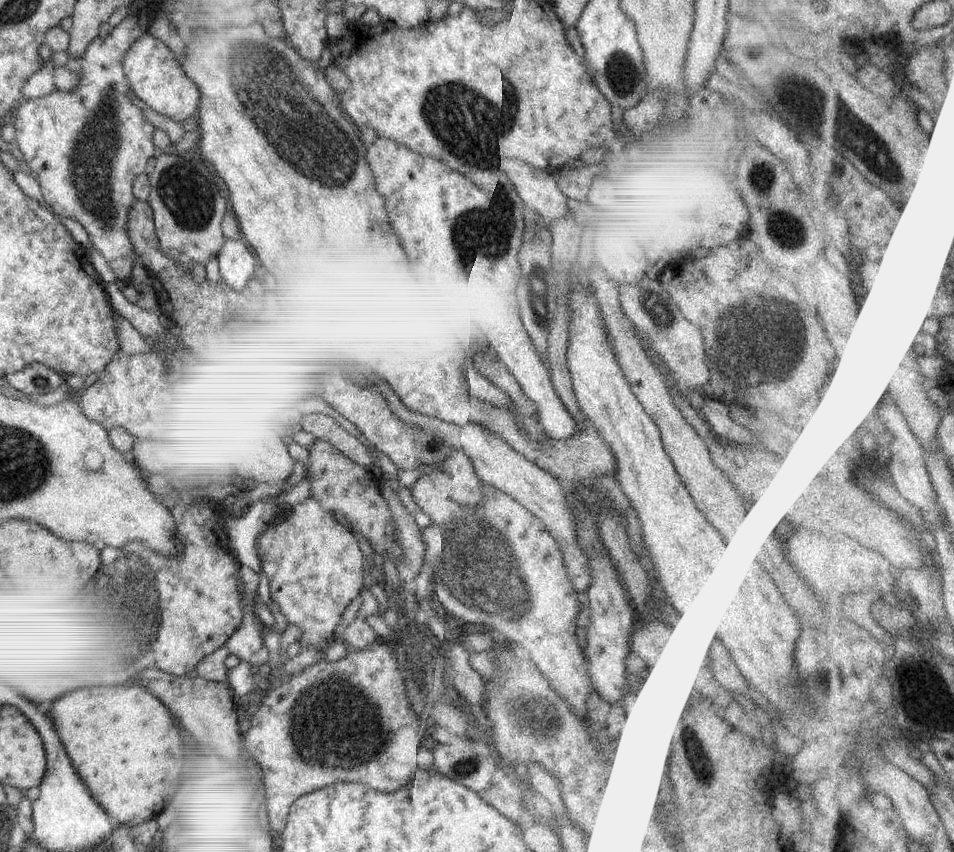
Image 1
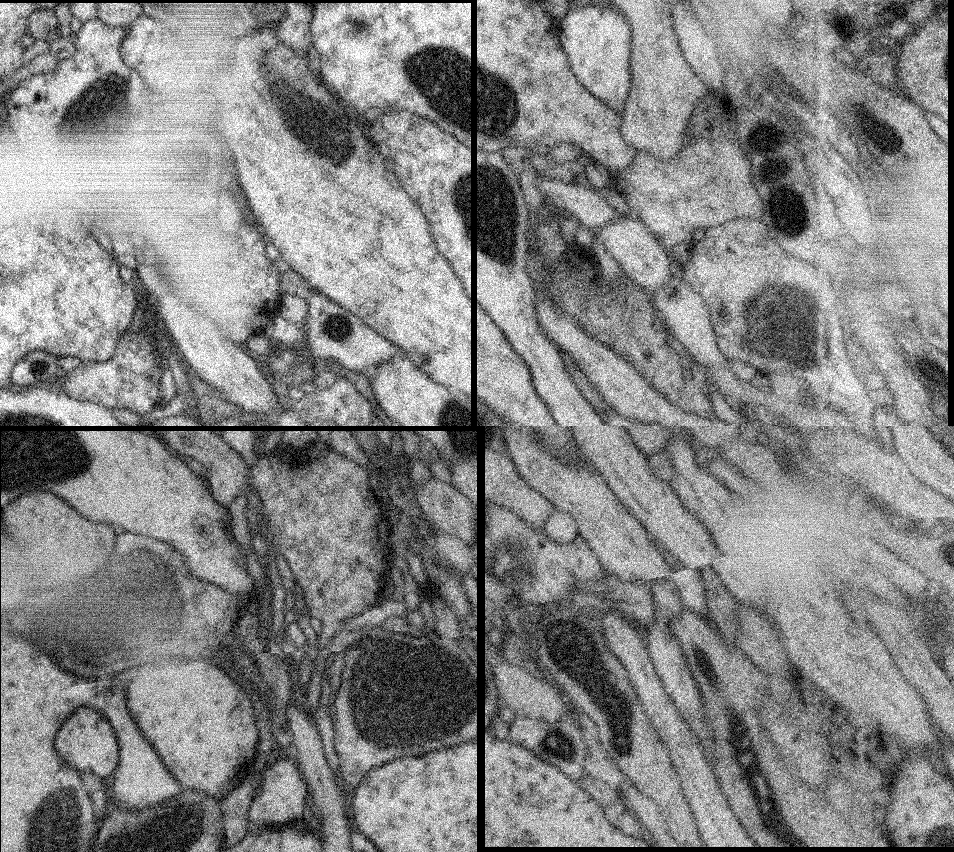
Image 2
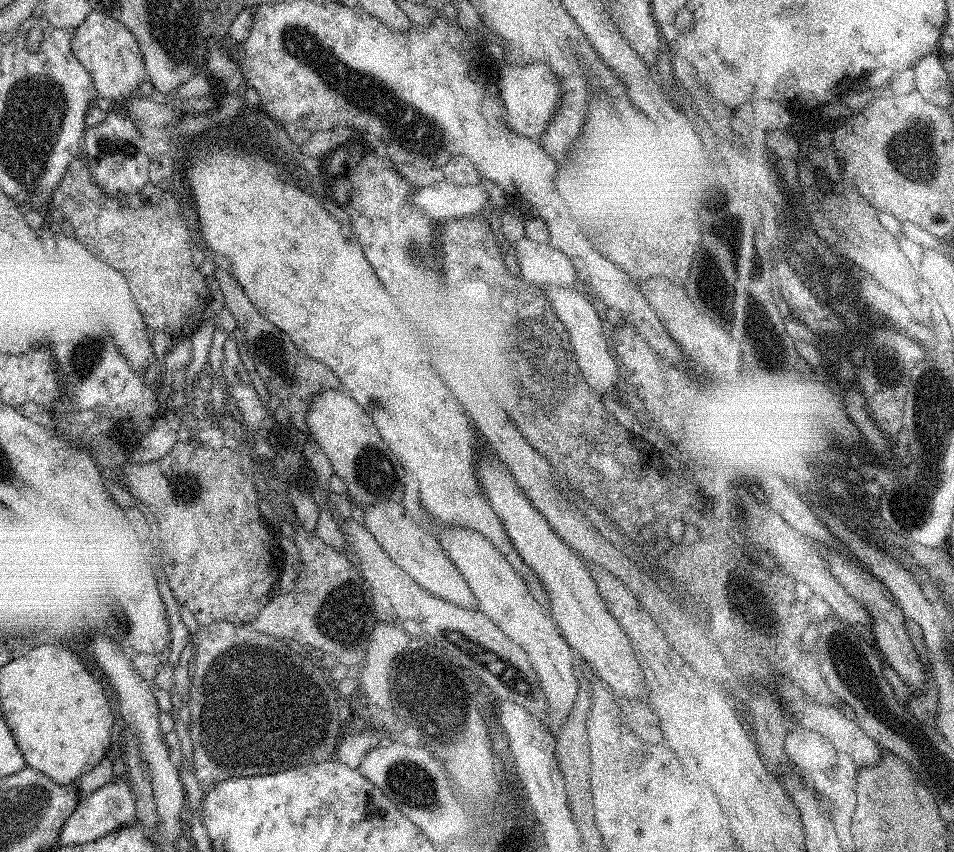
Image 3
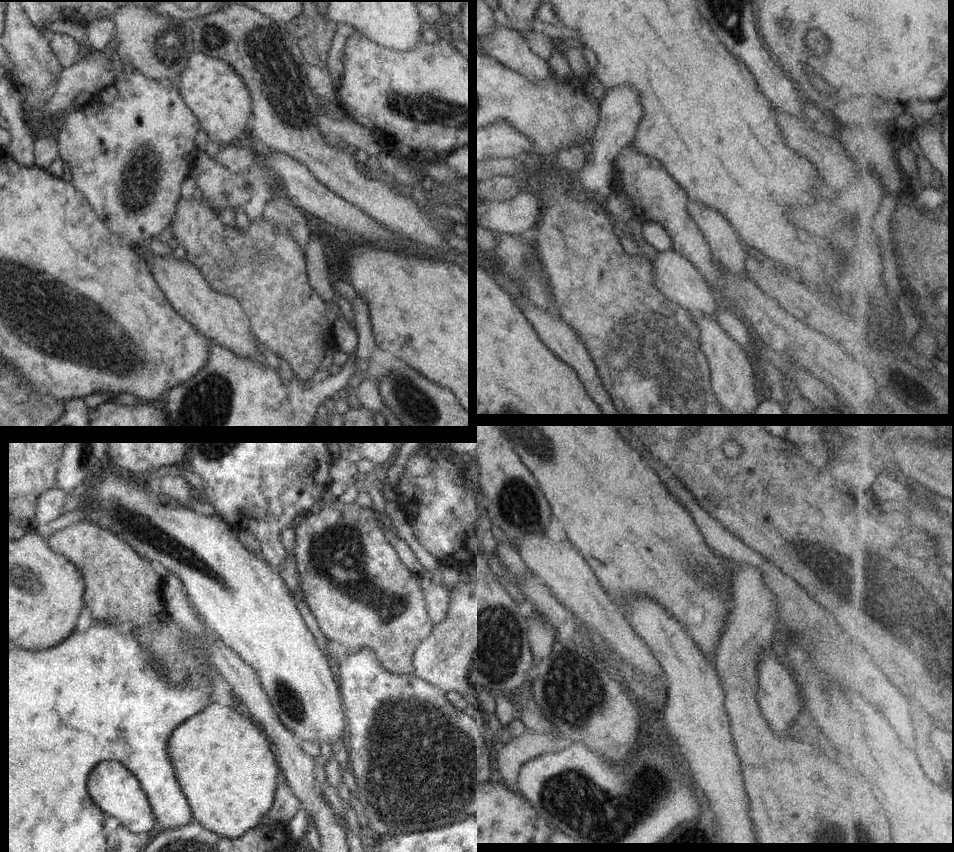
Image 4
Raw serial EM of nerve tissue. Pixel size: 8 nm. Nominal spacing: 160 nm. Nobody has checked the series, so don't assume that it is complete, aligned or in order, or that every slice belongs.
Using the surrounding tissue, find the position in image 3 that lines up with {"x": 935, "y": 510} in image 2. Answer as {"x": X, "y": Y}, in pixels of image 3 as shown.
{"x": 816, "y": 586}

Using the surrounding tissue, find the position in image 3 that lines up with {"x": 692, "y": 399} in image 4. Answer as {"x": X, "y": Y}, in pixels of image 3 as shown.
{"x": 566, "y": 397}

